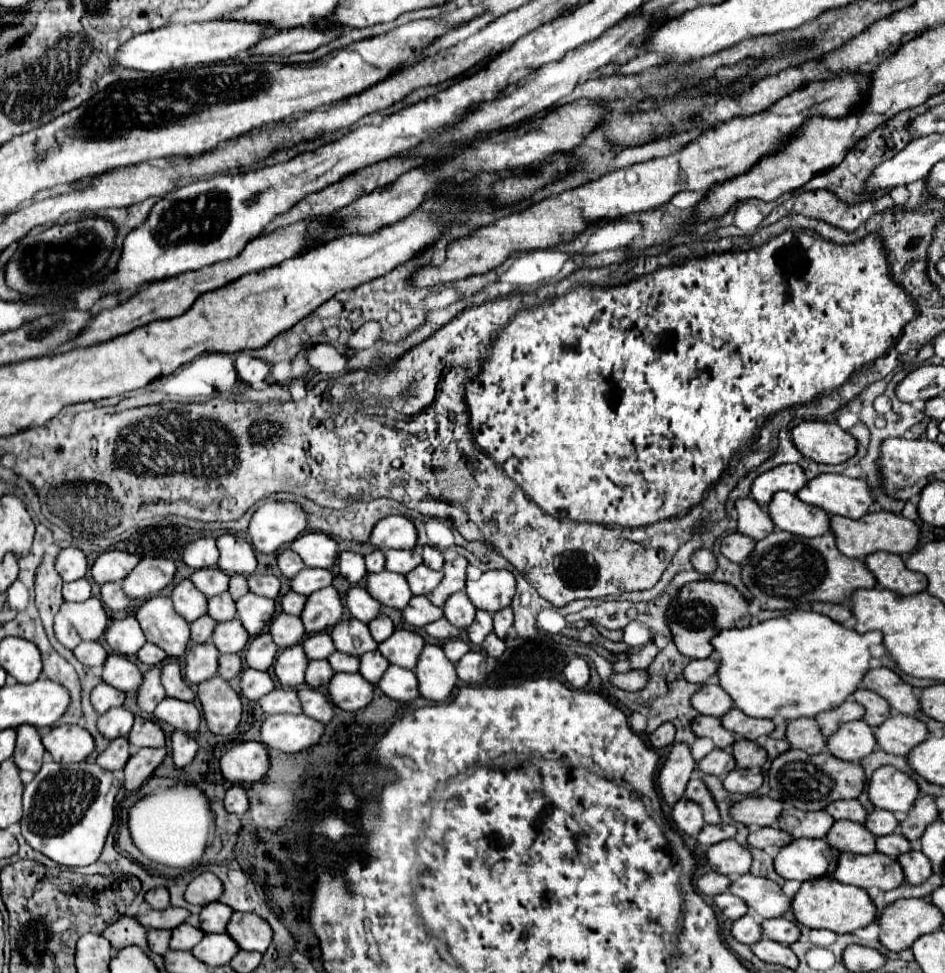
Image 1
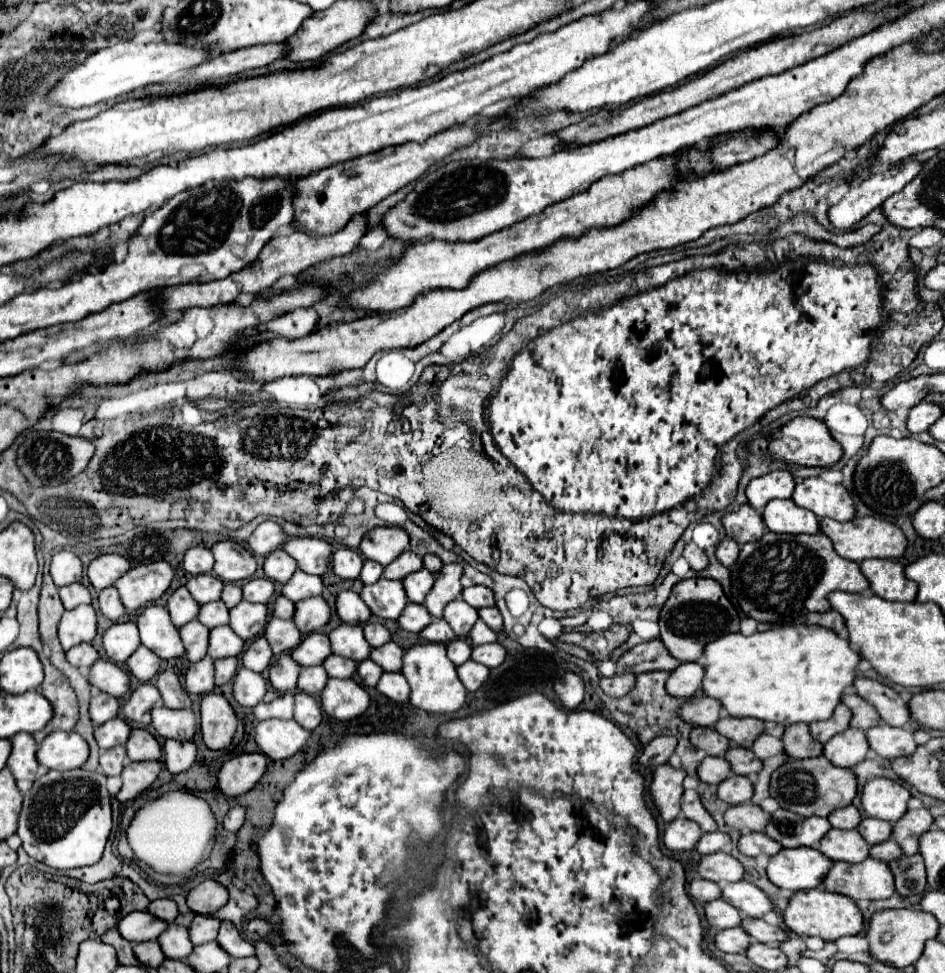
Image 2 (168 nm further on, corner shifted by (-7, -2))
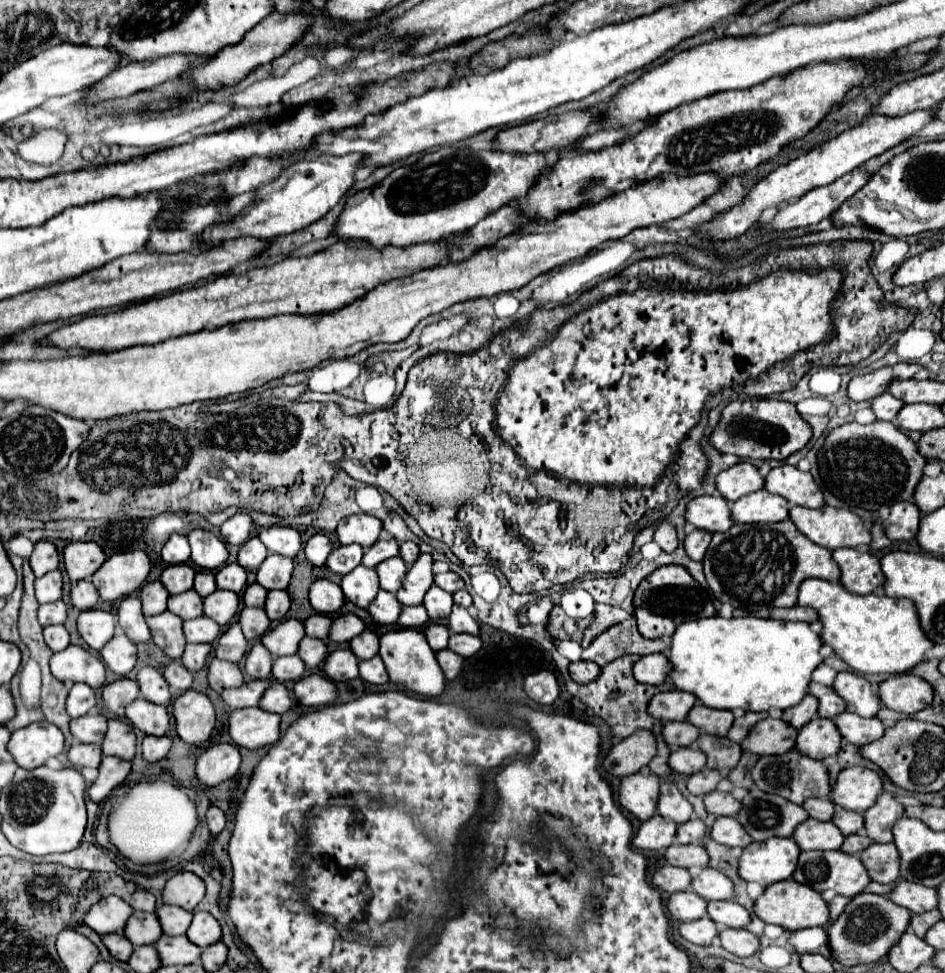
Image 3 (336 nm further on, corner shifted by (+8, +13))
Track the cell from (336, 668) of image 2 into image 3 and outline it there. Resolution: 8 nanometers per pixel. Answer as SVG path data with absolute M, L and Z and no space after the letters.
M303 637L297 653L299 653L301 661L305 661L305 667L313 669L313 667L319 667L325 661L325 657L327 657L327 645L321 639Z

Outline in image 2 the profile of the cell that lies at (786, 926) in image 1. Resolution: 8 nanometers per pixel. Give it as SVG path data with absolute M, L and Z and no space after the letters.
M752 918L752 920L742 920L742 928L752 936L752 940L768 944L768 946L780 946L782 942L788 940L788 932L780 926L772 926L764 922L762 918Z

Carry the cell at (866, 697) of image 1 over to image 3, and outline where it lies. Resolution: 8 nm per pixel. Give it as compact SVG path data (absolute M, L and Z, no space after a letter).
M811 683L809 685L809 693L819 699L819 709L817 709L819 717L835 719L839 713L843 713L847 709L845 701L831 687L825 687L825 685L819 685L819 683Z

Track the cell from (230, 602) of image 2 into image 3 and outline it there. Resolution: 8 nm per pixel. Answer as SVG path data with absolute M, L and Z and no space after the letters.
M199 571L197 575L195 575L195 585L193 585L193 589L197 591L197 593L201 593L201 597L207 597L207 595L211 595L217 587L215 587L215 577L213 577L213 573L209 573L209 571Z

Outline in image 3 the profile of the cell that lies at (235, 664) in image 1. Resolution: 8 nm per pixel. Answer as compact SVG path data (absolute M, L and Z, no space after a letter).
M187 645L185 653L181 655L181 663L189 671L199 671L207 661L209 651L211 651L211 645Z

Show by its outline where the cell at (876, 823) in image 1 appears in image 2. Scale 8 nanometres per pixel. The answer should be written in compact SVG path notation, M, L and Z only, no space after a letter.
M864 818L858 826L858 832L864 836L864 840L872 846L872 844L880 844L884 840L888 840L892 836L892 824L884 822L884 820L876 820L876 818Z

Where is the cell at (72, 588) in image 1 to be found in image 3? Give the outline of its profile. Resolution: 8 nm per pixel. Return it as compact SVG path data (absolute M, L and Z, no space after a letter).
M49 571L47 575L35 579L35 597L37 603L53 603L57 599L61 599L61 587L63 587L63 579L61 579L61 571Z

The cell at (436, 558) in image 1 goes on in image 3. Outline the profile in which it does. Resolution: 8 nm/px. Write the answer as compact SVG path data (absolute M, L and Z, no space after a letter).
M405 541L405 543L401 543L401 547L399 547L399 557L401 557L407 565L413 565L415 559L419 557L419 547L417 547L413 541Z

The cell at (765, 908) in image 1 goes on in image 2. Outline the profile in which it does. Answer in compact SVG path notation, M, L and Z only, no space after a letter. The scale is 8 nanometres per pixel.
M746 880L722 886L722 898L736 906L743 916L762 918L764 914L774 910L772 898L764 890Z

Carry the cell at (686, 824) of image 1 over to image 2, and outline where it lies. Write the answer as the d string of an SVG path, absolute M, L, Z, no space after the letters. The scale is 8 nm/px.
M678 816L676 820L672 820L666 826L664 844L672 852L692 850L698 844L700 836L702 836L702 832L700 832L698 824L692 824L692 820L684 820L684 816Z

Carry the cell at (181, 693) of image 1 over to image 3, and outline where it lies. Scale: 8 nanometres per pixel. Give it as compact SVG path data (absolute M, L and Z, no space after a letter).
M143 667L137 673L137 683L139 683L139 691L141 691L143 699L147 699L155 705L167 705L169 703L169 699L171 699L169 685L157 669Z

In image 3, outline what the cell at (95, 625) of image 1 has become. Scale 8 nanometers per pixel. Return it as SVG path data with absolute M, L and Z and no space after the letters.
M55 601L55 603L47 603L39 607L39 623L43 627L63 623L65 619L67 619L67 607L63 601Z

